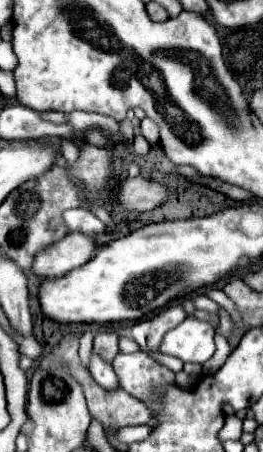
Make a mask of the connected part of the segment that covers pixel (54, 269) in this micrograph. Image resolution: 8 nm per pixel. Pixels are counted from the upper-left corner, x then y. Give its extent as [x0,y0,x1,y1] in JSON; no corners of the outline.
[32,233,98,279]

